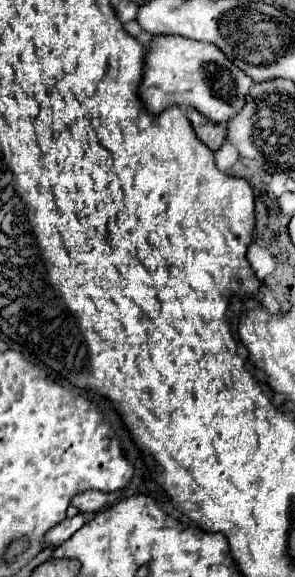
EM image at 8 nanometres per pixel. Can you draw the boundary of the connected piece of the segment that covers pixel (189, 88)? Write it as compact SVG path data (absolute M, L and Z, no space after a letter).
M155 34L145 52L145 74L141 80L141 102L149 114L161 114L169 106L191 106L213 122L227 122L243 104L253 80L237 68L219 46L181 36Z

